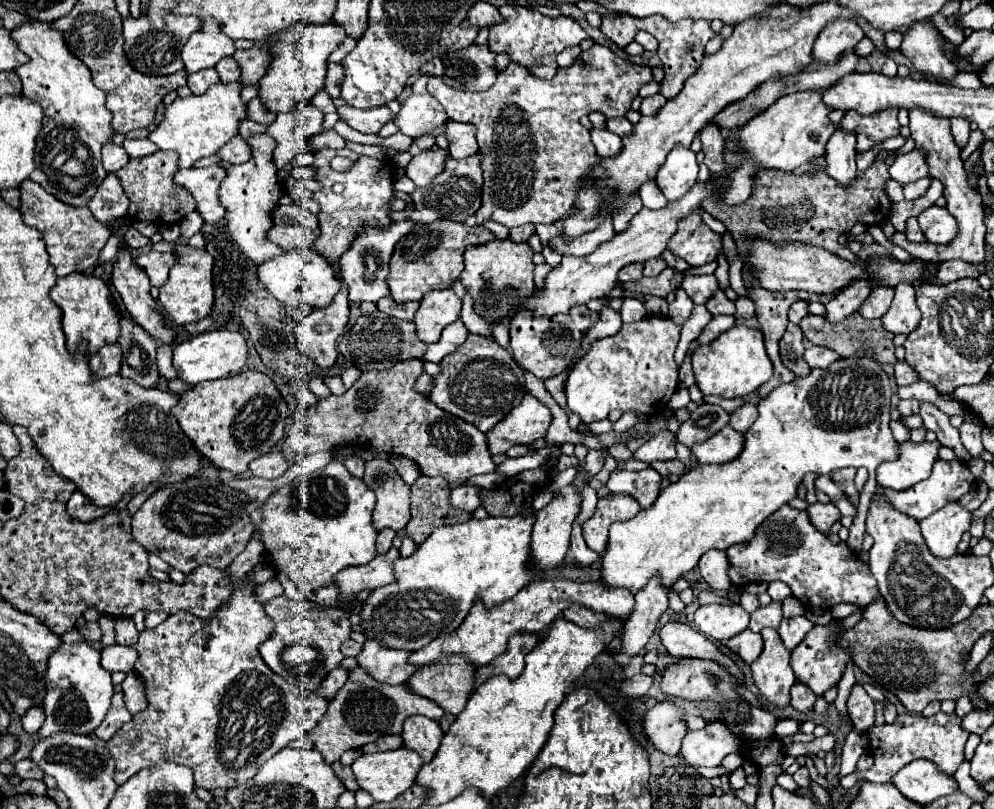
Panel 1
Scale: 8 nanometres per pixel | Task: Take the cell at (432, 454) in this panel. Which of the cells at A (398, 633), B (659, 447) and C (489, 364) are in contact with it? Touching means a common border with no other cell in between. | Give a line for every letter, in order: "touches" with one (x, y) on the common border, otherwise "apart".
A: apart
B: apart
C: touches (455, 415)

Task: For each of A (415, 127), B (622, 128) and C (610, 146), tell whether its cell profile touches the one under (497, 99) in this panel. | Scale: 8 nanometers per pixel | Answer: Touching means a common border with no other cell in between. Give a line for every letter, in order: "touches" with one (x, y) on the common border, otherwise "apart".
A: touches (440, 103)
B: touches (615, 116)
C: touches (593, 144)

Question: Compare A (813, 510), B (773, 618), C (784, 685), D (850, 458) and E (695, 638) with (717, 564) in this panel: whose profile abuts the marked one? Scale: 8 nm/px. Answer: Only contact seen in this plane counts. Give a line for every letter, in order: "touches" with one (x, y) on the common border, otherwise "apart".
A: apart
B: apart
C: apart
D: touches (708, 550)
E: apart

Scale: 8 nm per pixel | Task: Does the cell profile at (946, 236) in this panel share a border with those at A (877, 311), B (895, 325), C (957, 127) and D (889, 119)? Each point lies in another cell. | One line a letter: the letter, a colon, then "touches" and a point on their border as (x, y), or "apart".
A: apart
B: apart
C: apart
D: apart

